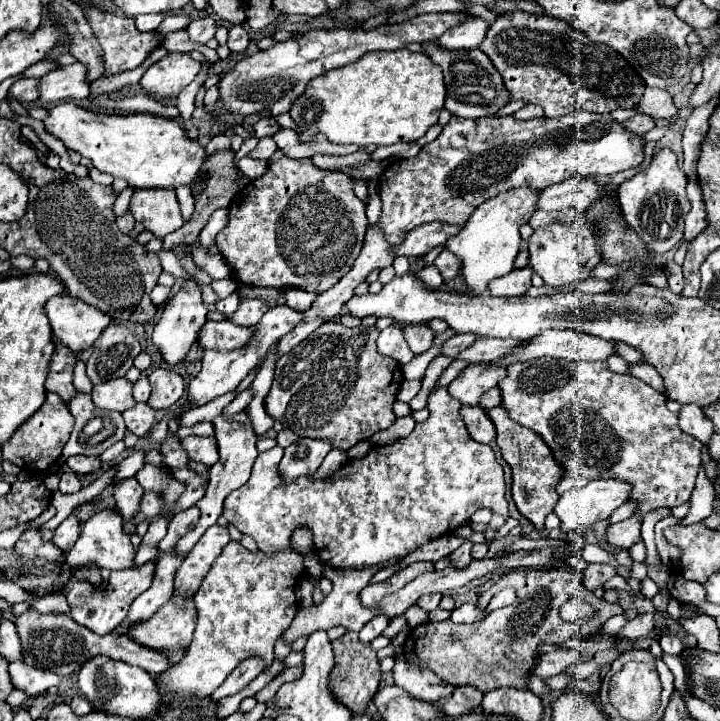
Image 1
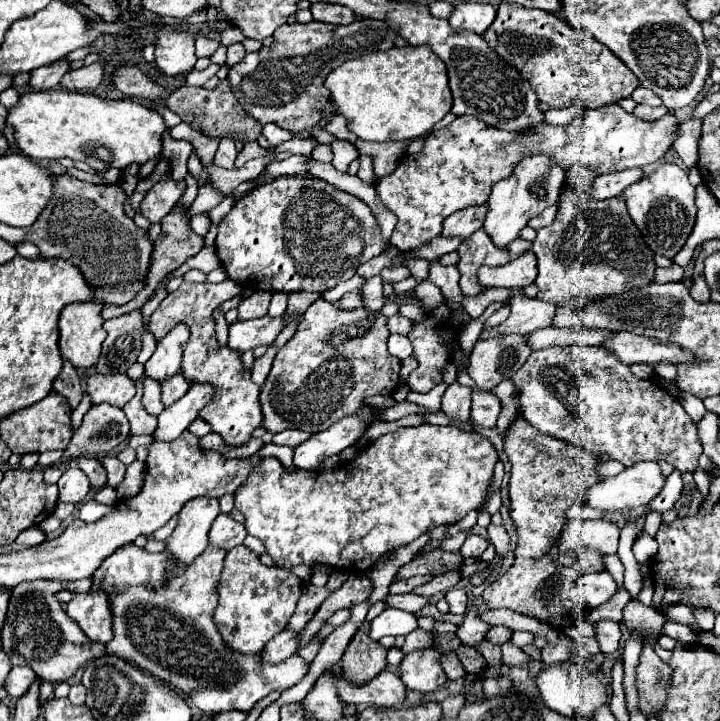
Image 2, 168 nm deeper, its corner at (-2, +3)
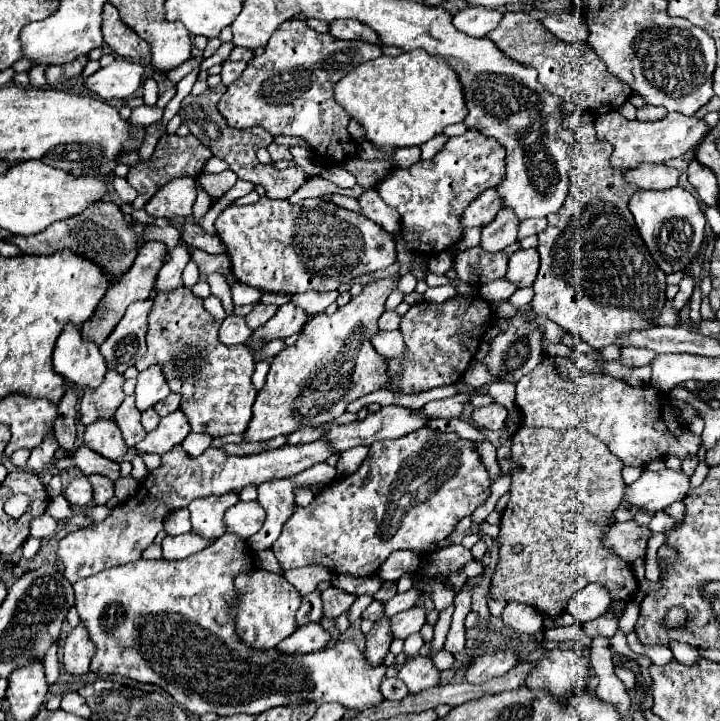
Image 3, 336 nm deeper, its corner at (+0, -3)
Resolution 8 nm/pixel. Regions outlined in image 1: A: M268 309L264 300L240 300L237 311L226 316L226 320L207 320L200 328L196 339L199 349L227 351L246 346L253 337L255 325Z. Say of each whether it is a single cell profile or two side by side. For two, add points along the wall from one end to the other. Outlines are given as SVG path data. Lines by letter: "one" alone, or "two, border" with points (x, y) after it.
A: two, border (226, 320), (241, 326), (254, 326)

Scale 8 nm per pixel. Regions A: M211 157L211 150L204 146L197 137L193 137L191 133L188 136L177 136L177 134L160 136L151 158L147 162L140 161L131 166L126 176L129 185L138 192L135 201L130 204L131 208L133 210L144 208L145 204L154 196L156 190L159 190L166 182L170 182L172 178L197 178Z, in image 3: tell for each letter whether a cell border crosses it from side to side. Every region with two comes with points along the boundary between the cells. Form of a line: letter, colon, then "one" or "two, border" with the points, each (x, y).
A: one

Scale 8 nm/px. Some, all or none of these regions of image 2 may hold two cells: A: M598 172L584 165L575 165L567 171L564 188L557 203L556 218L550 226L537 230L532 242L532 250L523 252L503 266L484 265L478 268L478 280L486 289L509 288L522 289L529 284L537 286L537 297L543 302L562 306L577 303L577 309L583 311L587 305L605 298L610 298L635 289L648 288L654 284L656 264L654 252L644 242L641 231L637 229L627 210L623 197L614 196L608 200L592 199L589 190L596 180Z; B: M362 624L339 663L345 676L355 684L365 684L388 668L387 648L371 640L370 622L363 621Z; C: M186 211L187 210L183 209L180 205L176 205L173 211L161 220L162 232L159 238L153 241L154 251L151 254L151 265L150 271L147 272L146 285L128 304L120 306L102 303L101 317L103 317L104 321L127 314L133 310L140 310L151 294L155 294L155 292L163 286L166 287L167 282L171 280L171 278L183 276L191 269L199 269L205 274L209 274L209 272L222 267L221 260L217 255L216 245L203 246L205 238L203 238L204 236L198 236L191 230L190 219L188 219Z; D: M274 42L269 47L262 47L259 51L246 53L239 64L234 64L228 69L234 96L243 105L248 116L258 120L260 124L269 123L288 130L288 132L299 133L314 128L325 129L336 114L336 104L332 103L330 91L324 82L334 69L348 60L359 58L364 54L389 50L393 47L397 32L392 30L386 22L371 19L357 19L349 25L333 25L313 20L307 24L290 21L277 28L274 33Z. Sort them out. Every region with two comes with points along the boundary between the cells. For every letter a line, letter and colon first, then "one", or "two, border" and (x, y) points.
A: two, border (531, 251), (536, 258), (537, 268), (534, 282)
B: one
C: two, border (203, 246), (197, 253), (188, 257), (169, 273), (154, 288), (153, 293)
D: one

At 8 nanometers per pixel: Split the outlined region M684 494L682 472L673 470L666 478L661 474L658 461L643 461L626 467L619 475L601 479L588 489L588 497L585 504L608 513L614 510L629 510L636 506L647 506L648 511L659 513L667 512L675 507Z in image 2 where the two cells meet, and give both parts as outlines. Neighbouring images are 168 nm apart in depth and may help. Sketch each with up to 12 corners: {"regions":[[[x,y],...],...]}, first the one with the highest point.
{"regions":[[[658,461],[626,467],[588,489],[608,513],[647,506],[666,484]],[[675,469],[666,478],[662,493],[648,511],[667,512],[683,494],[682,472]]]}

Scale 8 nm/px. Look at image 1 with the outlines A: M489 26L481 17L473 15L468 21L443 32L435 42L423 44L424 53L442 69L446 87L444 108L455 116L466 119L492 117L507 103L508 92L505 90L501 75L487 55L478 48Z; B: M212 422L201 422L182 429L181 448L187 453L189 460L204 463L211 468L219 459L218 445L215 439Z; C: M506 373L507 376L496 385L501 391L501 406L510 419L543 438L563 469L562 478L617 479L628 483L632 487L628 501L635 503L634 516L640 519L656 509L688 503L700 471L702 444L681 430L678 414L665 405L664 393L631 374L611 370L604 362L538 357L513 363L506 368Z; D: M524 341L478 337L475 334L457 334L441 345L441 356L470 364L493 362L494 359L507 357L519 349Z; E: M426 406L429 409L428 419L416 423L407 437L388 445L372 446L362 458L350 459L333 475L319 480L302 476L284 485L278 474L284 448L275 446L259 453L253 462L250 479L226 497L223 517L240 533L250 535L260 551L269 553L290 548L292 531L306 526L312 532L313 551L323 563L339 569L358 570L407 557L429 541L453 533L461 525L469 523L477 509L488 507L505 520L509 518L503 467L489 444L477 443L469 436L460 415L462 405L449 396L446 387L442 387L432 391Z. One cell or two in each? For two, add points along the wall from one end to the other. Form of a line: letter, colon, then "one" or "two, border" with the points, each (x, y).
A: two, border (434, 42), (446, 50), (478, 48)
B: two, border (182, 435), (198, 435), (213, 436)
C: one
D: two, border (478, 337), (465, 348), (452, 358)
E: one

